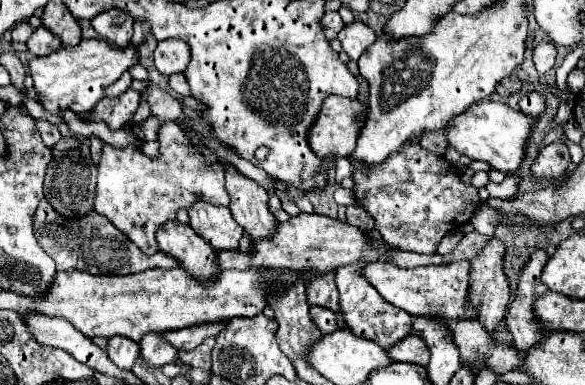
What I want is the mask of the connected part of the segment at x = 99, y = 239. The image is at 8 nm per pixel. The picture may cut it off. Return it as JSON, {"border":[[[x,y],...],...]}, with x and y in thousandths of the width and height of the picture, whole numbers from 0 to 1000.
{"border":[[[74,517],[63,538],[56,590],[60,590],[60,616],[67,636],[80,652],[80,662],[94,673],[97,704],[135,699],[156,714],[227,714],[227,709],[241,709],[244,699],[262,699],[262,694],[279,694],[279,699],[303,694],[303,678],[275,652],[258,668],[244,662],[238,642],[224,636],[224,626],[210,616],[210,605],[183,574],[183,564],[162,548],[138,569],[108,569]]]}

